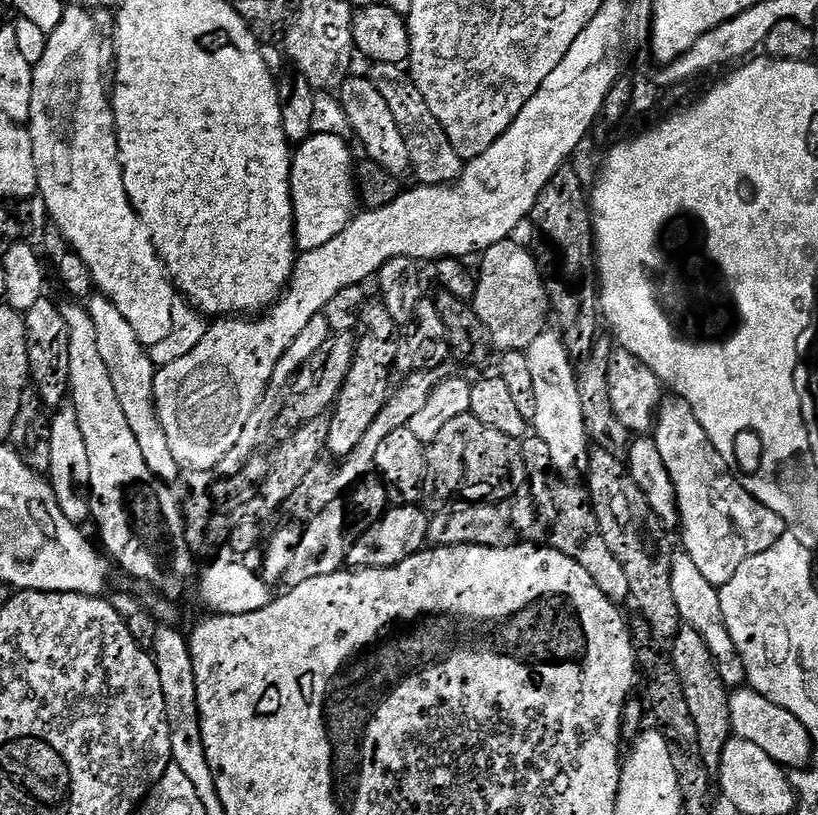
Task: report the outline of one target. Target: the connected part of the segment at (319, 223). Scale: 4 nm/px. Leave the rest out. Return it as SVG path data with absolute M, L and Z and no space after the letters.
M320 132L317 136L311 136L299 141L300 149L295 149L292 158L294 240L304 252L313 252L315 248L326 246L330 238L338 238L338 234L342 234L342 230L346 230L346 226L352 221L357 211L356 202L358 204L358 184L354 179L354 162L352 166L352 152L348 149L347 142L332 132Z

